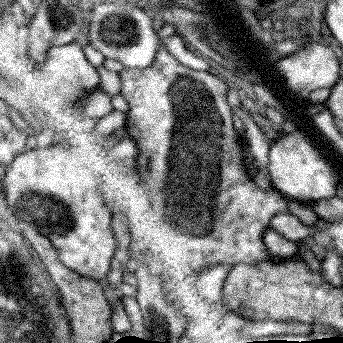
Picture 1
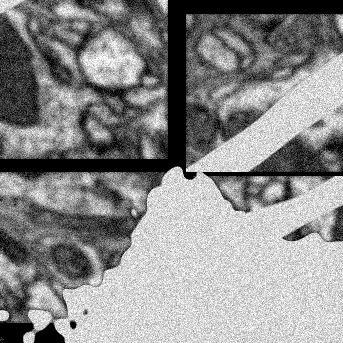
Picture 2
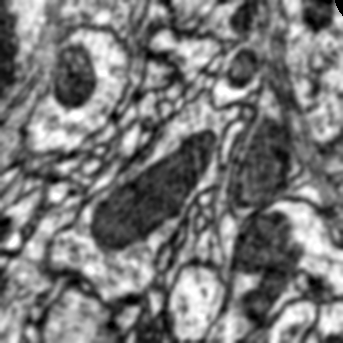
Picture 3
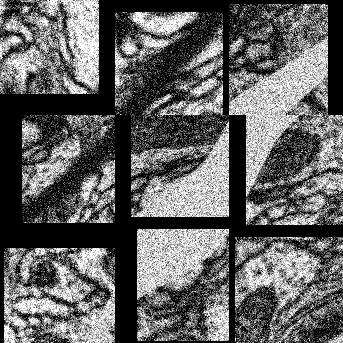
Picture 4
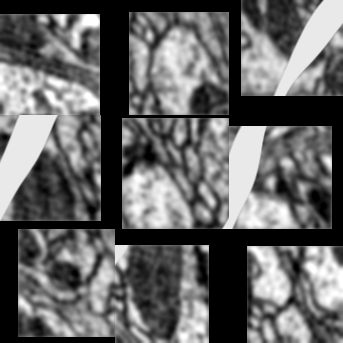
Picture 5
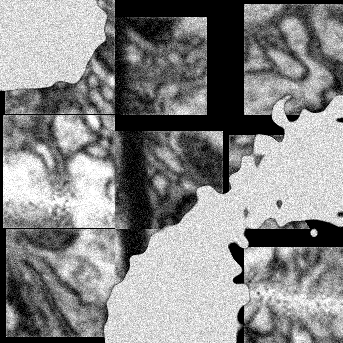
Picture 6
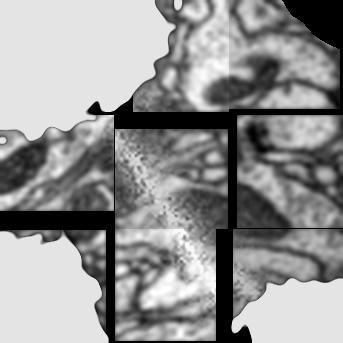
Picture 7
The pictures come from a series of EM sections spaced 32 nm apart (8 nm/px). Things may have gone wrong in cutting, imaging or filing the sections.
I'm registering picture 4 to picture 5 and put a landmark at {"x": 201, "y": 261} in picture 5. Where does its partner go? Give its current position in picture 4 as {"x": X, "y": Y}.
{"x": 190, "y": 163}

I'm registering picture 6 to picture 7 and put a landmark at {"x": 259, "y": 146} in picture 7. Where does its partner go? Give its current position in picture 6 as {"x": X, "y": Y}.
{"x": 176, "y": 213}

